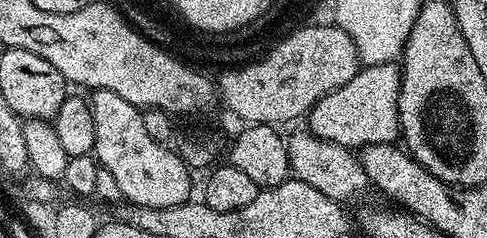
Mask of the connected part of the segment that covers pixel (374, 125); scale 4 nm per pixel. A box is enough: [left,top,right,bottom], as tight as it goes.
[307,64,401,151]

